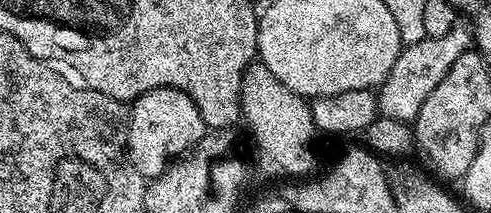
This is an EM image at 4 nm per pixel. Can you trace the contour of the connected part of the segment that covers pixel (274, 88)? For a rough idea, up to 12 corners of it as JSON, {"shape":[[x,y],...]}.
{"shape":[[253,62],[240,108],[288,178],[313,171],[312,105]]}

